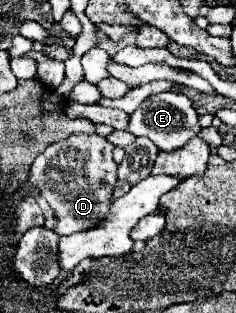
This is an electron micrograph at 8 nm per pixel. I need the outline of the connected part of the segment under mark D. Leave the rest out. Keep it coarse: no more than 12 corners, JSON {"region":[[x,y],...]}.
{"region":[[98,134],[50,144],[28,184],[58,236],[96,228],[112,206],[114,144]]}

